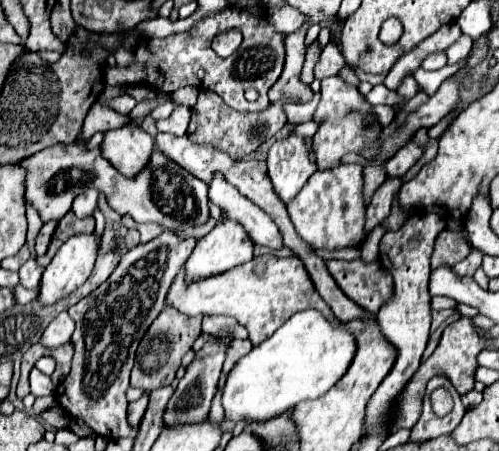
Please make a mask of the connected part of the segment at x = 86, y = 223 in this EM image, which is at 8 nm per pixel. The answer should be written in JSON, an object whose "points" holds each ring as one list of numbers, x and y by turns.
{"points":[[69,212,67,216,63,216,55,228,53,240,49,244,49,250,37,258,37,262,41,266,47,266,51,262,51,258,55,256,55,252,59,250,59,246,71,236,71,234,83,234,83,232,93,232,95,230,95,220,91,216,87,218,77,218,73,212]]}

